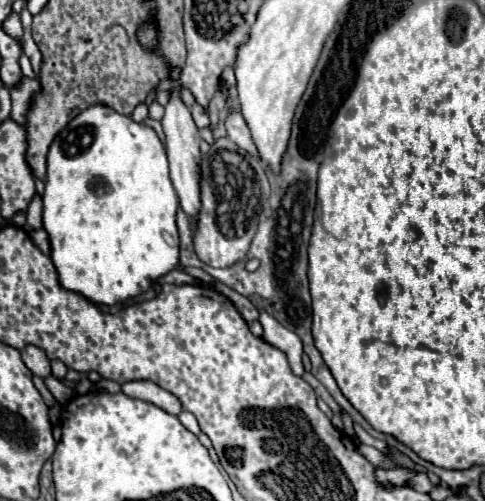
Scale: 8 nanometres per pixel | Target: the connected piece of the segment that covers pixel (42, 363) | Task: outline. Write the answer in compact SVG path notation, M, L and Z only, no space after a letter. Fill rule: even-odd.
M26 346L22 352L22 362L28 366L28 370L40 378L46 378L50 376L50 360L46 356L44 350L36 348L36 346Z

